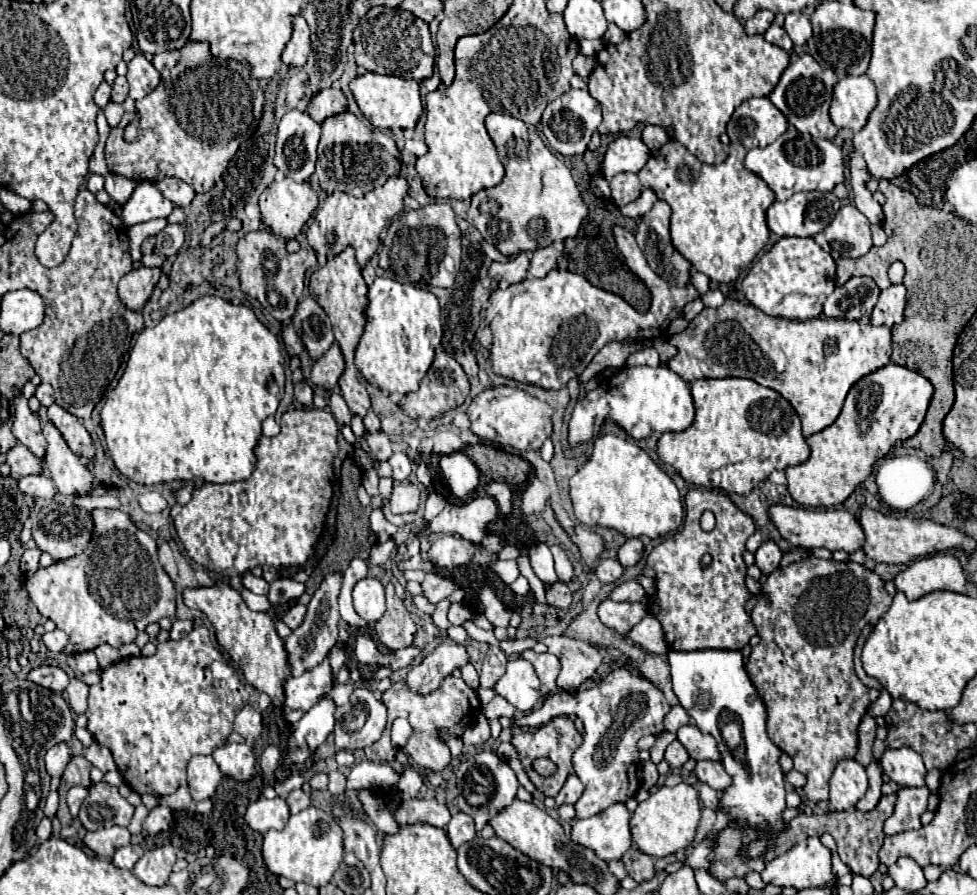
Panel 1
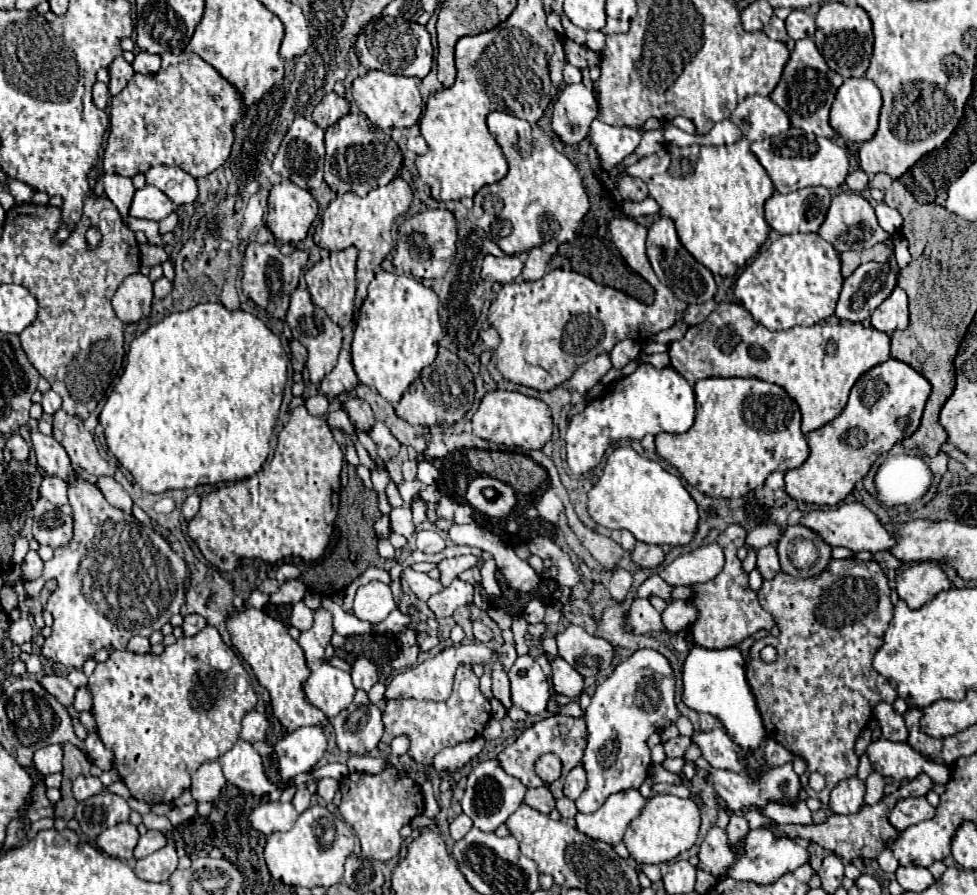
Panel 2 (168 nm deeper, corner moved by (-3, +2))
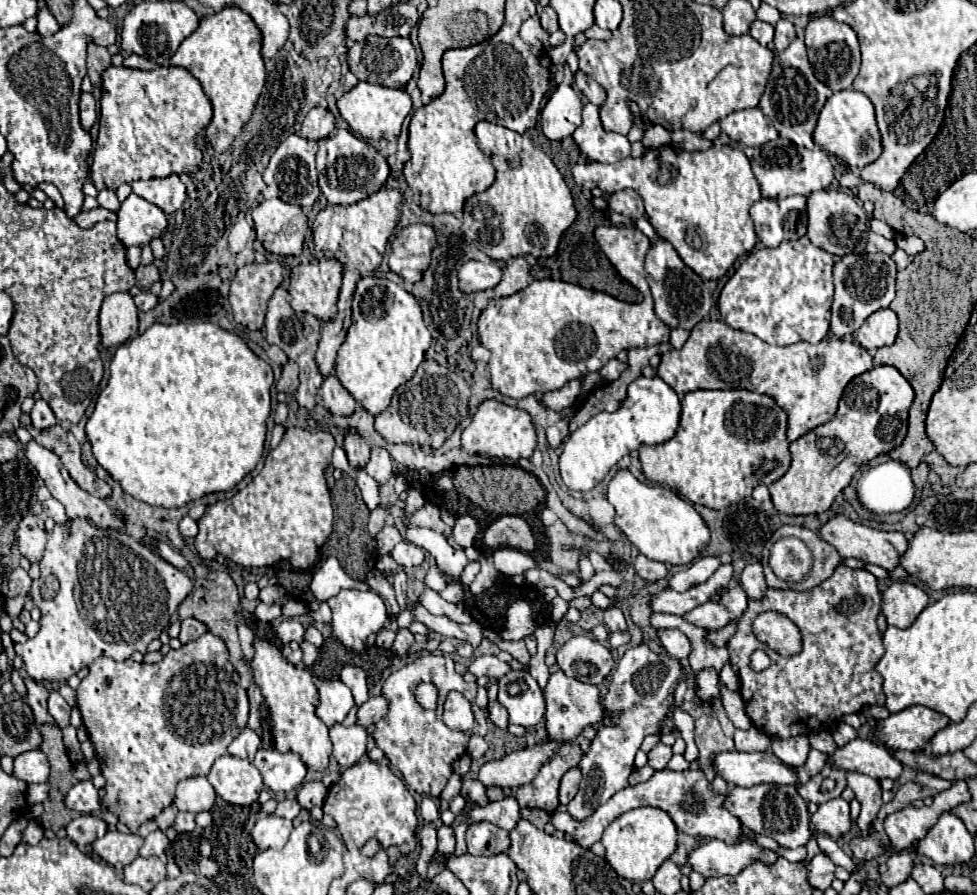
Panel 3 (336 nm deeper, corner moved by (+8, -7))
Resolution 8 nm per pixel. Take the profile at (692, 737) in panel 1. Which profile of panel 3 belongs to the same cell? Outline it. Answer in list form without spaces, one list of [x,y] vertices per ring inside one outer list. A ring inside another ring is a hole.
[[[715,752],[713,766],[717,776],[735,786],[755,784],[797,784],[797,776],[791,766],[783,764],[773,752]]]

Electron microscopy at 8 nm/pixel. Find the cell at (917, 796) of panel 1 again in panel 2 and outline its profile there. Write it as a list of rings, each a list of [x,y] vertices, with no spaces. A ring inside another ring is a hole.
[[[908,797],[896,803],[896,807],[890,813],[890,823],[898,829],[904,831],[906,827],[912,827],[924,819],[932,819],[936,809],[928,803],[926,797]]]

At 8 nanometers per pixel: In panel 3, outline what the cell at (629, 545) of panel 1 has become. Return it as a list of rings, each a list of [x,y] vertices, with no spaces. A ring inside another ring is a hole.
[[[637,554],[637,558],[633,560],[633,568],[647,582],[655,582],[655,580],[659,580],[659,578],[663,578],[667,574],[665,564],[655,562],[655,560],[649,560],[643,554]]]

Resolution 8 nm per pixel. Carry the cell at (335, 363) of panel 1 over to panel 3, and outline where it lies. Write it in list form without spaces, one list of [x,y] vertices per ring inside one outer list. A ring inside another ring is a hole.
[[[335,374],[323,380],[317,392],[317,404],[337,416],[349,416],[355,412],[355,398],[343,388],[343,384],[337,380]]]

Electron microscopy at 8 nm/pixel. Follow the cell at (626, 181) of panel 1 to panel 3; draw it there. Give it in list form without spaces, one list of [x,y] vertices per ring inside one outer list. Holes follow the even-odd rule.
[[[619,190],[615,194],[611,194],[607,198],[609,202],[609,208],[613,212],[619,212],[623,216],[629,216],[629,218],[641,218],[645,216],[645,210],[643,210],[643,200],[641,196],[635,192],[635,190]]]

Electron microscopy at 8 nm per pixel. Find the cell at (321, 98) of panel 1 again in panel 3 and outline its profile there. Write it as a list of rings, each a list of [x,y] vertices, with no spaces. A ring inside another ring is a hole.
[[[313,108],[301,126],[301,136],[307,140],[321,140],[333,136],[335,132],[335,116],[325,108]]]

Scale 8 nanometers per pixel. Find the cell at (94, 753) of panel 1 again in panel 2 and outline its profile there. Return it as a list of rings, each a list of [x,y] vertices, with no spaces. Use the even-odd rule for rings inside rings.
[[[90,733],[84,741],[84,751],[88,755],[88,759],[98,765],[102,771],[108,771],[112,769],[112,761],[114,761],[114,755],[110,749],[104,747],[102,739],[98,737],[98,733]]]

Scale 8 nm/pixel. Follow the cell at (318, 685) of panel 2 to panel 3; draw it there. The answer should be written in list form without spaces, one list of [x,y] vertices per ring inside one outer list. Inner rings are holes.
[[[321,680],[317,690],[319,690],[319,704],[315,708],[315,714],[329,728],[337,722],[343,722],[347,712],[355,704],[351,690],[341,680]]]

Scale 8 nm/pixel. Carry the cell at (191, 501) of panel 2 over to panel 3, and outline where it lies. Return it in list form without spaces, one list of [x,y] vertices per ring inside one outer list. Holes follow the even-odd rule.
[[[187,514],[183,516],[183,520],[179,522],[179,532],[185,536],[185,538],[193,538],[197,534],[197,522]]]

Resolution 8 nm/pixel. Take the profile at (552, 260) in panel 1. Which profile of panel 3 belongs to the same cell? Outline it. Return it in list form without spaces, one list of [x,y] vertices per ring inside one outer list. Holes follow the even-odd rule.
[[[513,258],[513,262],[503,270],[503,278],[495,286],[495,294],[497,296],[511,296],[511,294],[527,288],[529,282],[531,282],[529,264],[525,262],[525,258]]]

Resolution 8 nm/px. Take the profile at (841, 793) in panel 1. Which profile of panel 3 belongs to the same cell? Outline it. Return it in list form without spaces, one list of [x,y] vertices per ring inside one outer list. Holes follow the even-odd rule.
[[[833,798],[819,806],[819,810],[811,816],[811,826],[817,832],[825,832],[831,838],[837,838],[851,828],[849,818],[849,802],[843,798]]]

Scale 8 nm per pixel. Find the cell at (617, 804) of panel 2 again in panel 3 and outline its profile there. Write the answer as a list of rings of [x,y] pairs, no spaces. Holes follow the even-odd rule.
[[[659,770],[655,772],[647,782],[637,784],[637,786],[627,786],[623,792],[617,792],[611,800],[601,804],[591,816],[583,820],[575,820],[569,812],[555,812],[551,822],[553,826],[563,832],[567,838],[577,842],[583,848],[591,848],[597,840],[601,840],[605,828],[617,820],[621,814],[641,808],[641,806],[657,806],[663,808],[675,822],[675,826],[691,836],[701,836],[701,838],[719,838],[725,842],[735,842],[741,840],[741,824],[735,816],[731,816],[727,810],[719,808],[723,804],[721,794],[713,794],[711,784],[705,780],[701,770],[685,770],[685,772],[669,772],[669,770]]]

